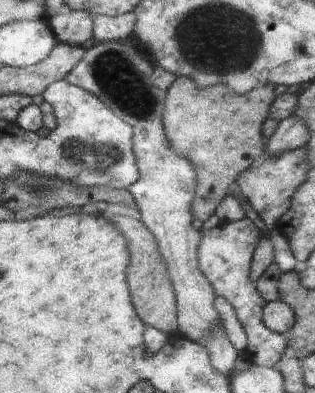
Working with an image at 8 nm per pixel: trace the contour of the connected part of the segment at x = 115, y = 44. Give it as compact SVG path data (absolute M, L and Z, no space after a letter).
M133 38L93 42L86 46L83 57L64 80L97 96L132 127L131 141L139 177L128 190L140 211L141 221L156 237L158 250L167 264L177 298L178 334L202 344L221 328L222 320L213 303L216 292L199 267L198 247L203 232L192 226L195 216L191 206L199 176L194 165L184 156L176 154L168 144L163 129L167 91L152 82L155 66L148 52Z

